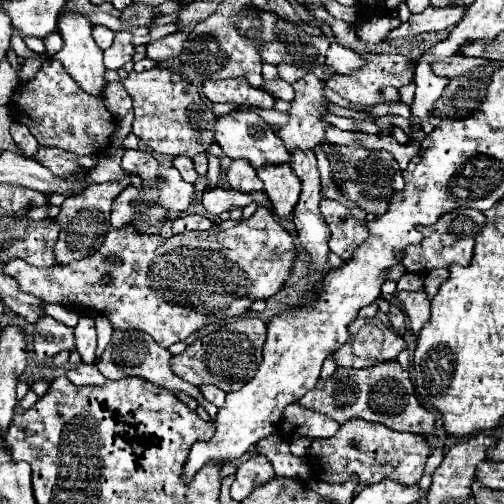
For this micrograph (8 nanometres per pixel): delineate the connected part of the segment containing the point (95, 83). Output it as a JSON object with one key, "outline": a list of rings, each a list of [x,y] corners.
{"outline":[[[60,8],[58,12],[57,31],[64,40],[64,46],[62,50],[54,56],[54,60],[60,60],[62,66],[68,70],[68,74],[78,82],[78,86],[92,94],[92,96],[102,96],[104,92],[104,62],[102,62],[102,50],[100,46],[94,42],[92,38],[92,20],[90,16],[78,12],[78,10],[72,10],[72,8]]]}

